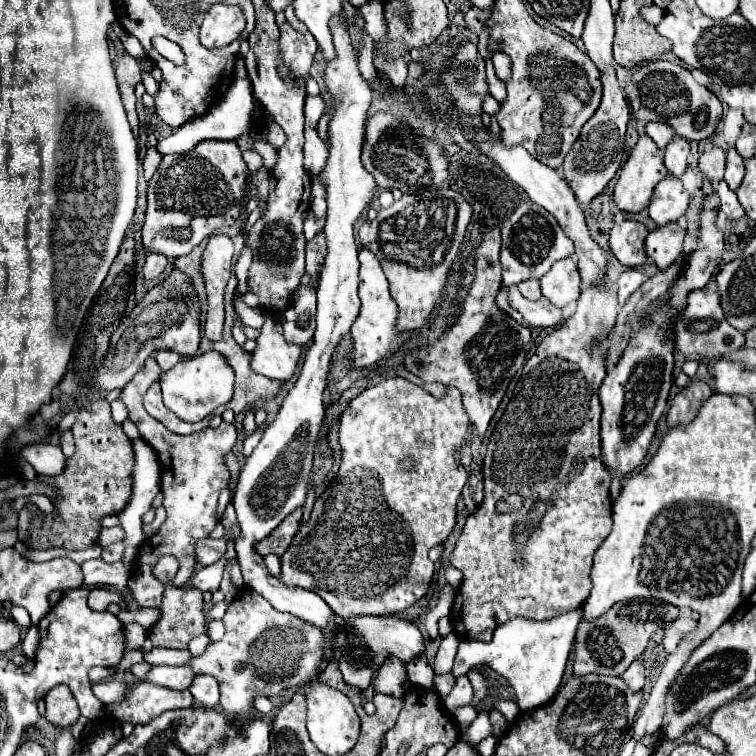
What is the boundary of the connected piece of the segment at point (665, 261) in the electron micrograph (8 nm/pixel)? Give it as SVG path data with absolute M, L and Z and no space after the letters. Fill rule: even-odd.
M677 222L659 226L645 238L645 252L663 270L683 254L683 238L685 230Z

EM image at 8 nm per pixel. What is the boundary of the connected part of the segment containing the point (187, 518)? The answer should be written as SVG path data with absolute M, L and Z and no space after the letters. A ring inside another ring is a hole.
M149 358L145 366L133 376L133 380L121 392L121 400L129 408L129 418L137 424L141 438L149 446L153 446L161 462L161 492L165 494L163 506L167 510L167 520L163 522L159 532L151 536L147 544L141 546L141 552L137 556L137 570L131 576L133 580L129 580L129 588L137 598L137 602L141 606L151 606L151 608L157 608L161 604L161 596L165 590L165 584L157 582L153 574L153 568L163 554L173 554L179 560L179 570L171 580L173 586L183 586L191 578L195 570L193 544L199 538L209 536L217 526L215 510L217 510L219 490L227 486L231 478L225 464L225 454L229 454L229 450L235 446L237 440L237 428L233 423L222 423L220 427L213 429L208 427L191 436L177 436L169 432L161 422L153 420L143 408L143 396L149 390L149 386L157 382L157 376L161 376L161 372L163 370L155 362L155 358Z

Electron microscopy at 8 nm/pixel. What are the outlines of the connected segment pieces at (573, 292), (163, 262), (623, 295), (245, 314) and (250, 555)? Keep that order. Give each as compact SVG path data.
M573 258L559 260L553 264L553 268L541 278L541 292L545 298L549 298L555 306L563 308L569 302L575 302L579 298L579 270Z
M157 252L149 254L149 256L147 256L147 262L145 262L145 268L143 268L145 280L157 278L165 268L167 268L167 258L165 258L165 256L161 256L161 254L157 254Z
M629 268L629 270L625 270L623 274L621 274L621 278L619 278L619 304L625 304L625 300L641 286L645 282L645 278L643 278L643 274L639 272L639 270L635 270L635 268Z
M235 302L235 312L241 316L241 320L243 322L247 322L247 326L251 326L251 328L261 328L263 326L263 322L265 322L265 312L263 312L263 308L249 308L249 306L245 306L243 302Z
M341 12L339 16L333 18L331 22L331 30L333 30L333 44L337 48L337 58L333 62L327 64L325 68L325 80L327 80L327 88L333 94L335 100L339 100L339 106L335 110L335 116L329 122L329 132L331 132L331 148L329 148L329 158L323 170L323 178L325 178L325 186L327 186L327 224L325 224L325 234L327 234L327 244L329 244L329 254L325 258L323 264L323 274L317 286L317 330L315 330L315 338L311 348L307 350L305 362L303 362L303 370L295 382L295 386L289 390L285 402L281 404L277 418L267 426L267 430L263 432L261 442L257 444L257 448L253 450L253 454L247 458L241 474L239 474L239 482L235 488L235 496L233 496L233 506L237 510L237 522L241 526L241 534L235 540L235 550L237 550L237 560L241 564L241 572L243 572L243 580L249 588L253 588L255 592L259 592L261 596L265 596L273 608L277 608L279 612L289 612L321 630L327 632L335 632L339 628L339 618L335 616L335 612L329 608L329 604L325 604L325 600L321 600L321 596L317 596L311 590L303 590L297 586L287 586L281 580L273 578L263 562L263 558L255 552L255 544L259 540L263 540L265 536L269 536L287 514L291 514L295 508L303 506L305 502L305 494L307 494L307 480L309 480L309 472L311 472L311 464L313 464L313 448L317 442L317 434L319 428L323 424L325 418L325 410L323 410L323 390L325 390L325 378L331 366L331 358L335 354L335 346L339 344L341 336L349 332L351 324L357 318L357 312L361 310L361 300L357 294L357 284L359 278L357 272L359 270L359 260L357 260L357 244L355 244L355 236L353 236L353 224L359 218L359 214L363 212L363 208L369 204L369 200L375 194L375 180L373 176L363 168L361 164L361 144L365 138L365 120L367 120L367 108L371 102L371 94L373 90L369 88L369 84L361 78L359 70L357 70L357 62L353 58L353 46L351 46L351 38L349 38L349 30L347 30L347 18Z

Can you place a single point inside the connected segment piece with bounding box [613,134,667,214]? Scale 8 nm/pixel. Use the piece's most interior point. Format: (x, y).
(644, 169)

